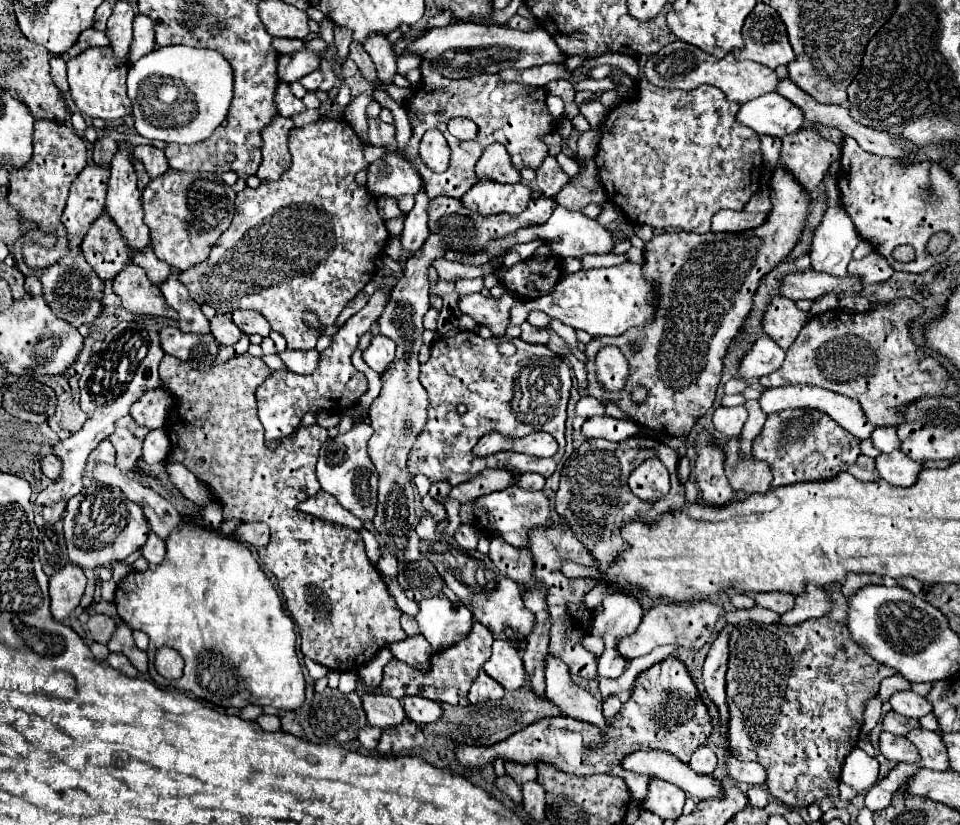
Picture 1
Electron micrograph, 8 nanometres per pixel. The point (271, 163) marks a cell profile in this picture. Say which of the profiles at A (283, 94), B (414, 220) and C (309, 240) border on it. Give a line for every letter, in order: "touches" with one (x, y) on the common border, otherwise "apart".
A: touches (284, 116)
B: apart
C: touches (291, 160)

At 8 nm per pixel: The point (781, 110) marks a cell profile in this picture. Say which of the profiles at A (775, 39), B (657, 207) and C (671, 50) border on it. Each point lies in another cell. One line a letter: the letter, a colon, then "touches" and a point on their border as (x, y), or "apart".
A: apart
B: touches (743, 123)
C: touches (758, 96)

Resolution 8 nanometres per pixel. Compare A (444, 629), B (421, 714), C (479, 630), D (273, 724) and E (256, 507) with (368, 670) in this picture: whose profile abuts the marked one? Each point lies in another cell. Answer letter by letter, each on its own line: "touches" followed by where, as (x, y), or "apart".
A: apart
B: apart
C: touches (382, 672)
D: apart
E: touches (371, 659)

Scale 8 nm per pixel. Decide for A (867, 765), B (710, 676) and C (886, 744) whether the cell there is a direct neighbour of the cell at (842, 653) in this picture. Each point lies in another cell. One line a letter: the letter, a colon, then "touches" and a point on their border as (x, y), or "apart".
A: touches (843, 761)
B: touches (725, 677)
C: apart

